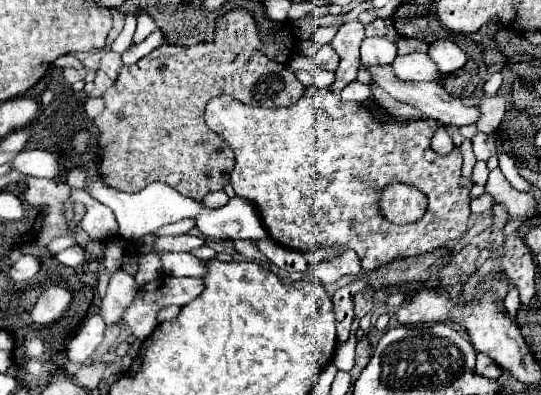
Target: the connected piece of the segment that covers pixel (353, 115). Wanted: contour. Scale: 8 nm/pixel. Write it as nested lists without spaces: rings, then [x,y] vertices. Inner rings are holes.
[[[352,21],[352,23],[346,23],[338,29],[338,33],[334,35],[332,39],[332,49],[336,49],[336,53],[340,55],[340,65],[336,69],[336,81],[326,87],[326,89],[316,89],[316,87],[308,87],[306,93],[302,95],[302,99],[292,105],[292,107],[280,107],[280,109],[266,109],[266,107],[252,107],[252,105],[244,105],[242,101],[230,97],[230,95],[218,95],[210,101],[210,105],[206,105],[206,113],[204,113],[204,121],[208,125],[210,131],[214,131],[216,135],[220,135],[226,145],[234,151],[236,155],[236,163],[234,163],[234,171],[230,175],[230,183],[236,191],[238,197],[242,199],[248,199],[250,203],[254,203],[254,207],[258,209],[260,217],[262,217],[262,223],[264,227],[268,229],[268,235],[280,243],[282,247],[288,247],[288,249],[296,249],[296,251],[316,251],[318,247],[322,249],[332,249],[334,255],[342,255],[344,251],[348,249],[354,249],[362,261],[362,269],[364,271],[370,271],[370,269],[376,269],[384,263],[390,263],[394,259],[404,259],[404,257],[410,257],[410,255],[420,255],[420,253],[426,253],[426,251],[432,251],[436,247],[442,247],[446,245],[448,241],[454,241],[458,237],[464,235],[466,227],[468,227],[468,219],[470,219],[470,189],[472,189],[472,183],[470,179],[462,177],[462,155],[460,155],[460,147],[454,147],[448,155],[440,155],[436,151],[432,151],[430,147],[430,141],[434,137],[434,133],[438,131],[438,123],[434,119],[418,119],[418,121],[398,121],[398,119],[382,119],[372,107],[366,107],[362,103],[354,103],[354,101],[342,101],[340,99],[340,93],[342,89],[350,83],[350,73],[356,73],[358,71],[358,65],[360,65],[360,57],[358,57],[358,49],[360,49],[360,43],[364,41],[364,25],[360,21]],[[390,183],[404,183],[404,185],[410,185],[410,187],[416,187],[420,189],[426,197],[428,197],[428,209],[424,213],[424,217],[416,223],[408,223],[408,225],[396,225],[396,223],[390,223],[386,217],[382,217],[380,213],[380,195],[382,195],[382,189],[386,189]]]

